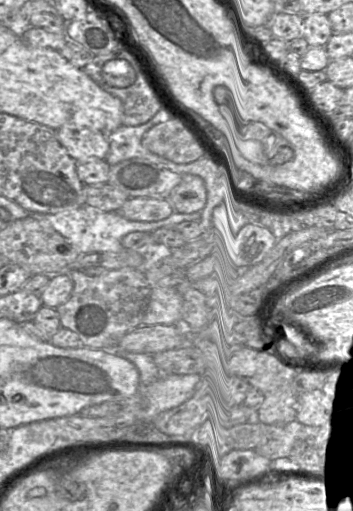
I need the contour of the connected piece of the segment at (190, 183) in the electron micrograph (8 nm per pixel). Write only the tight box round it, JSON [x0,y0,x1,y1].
[167,174,207,213]

